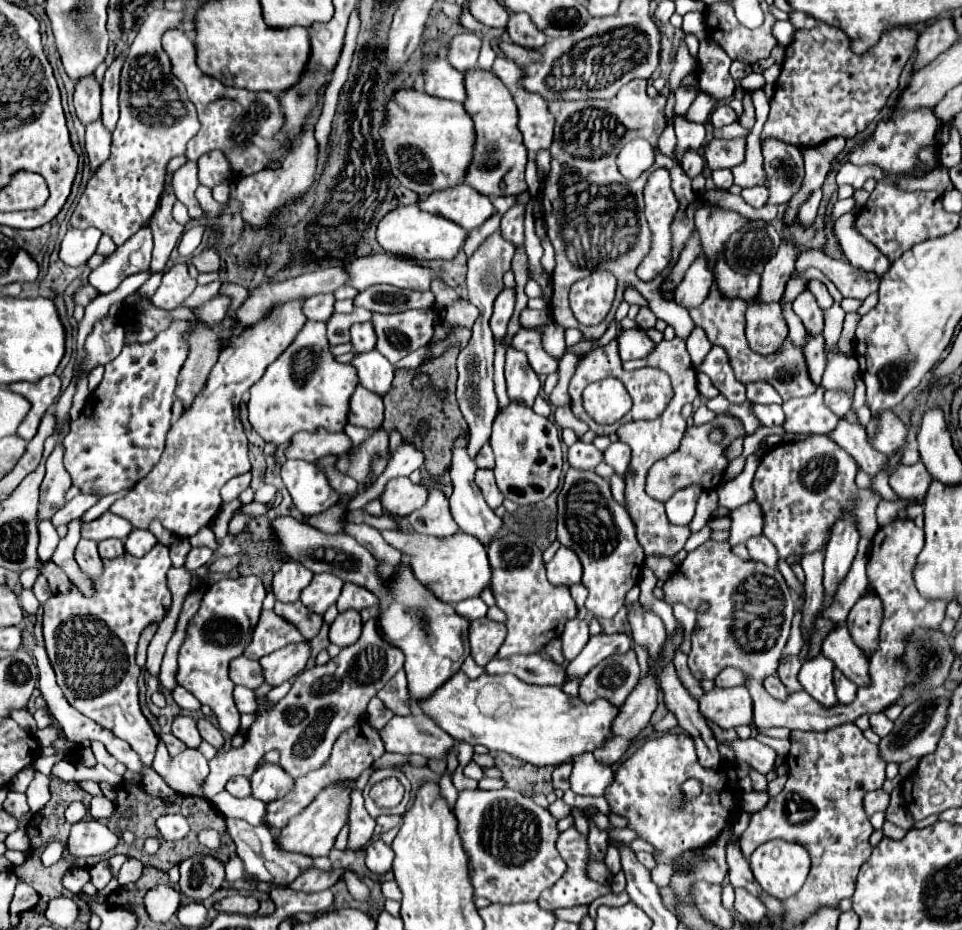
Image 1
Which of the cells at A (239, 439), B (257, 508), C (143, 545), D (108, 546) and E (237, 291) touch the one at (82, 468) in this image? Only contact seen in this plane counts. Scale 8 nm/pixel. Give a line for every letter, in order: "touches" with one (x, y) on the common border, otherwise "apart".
A: touches (161, 454)
B: apart
C: apart
D: apart
E: touches (230, 298)

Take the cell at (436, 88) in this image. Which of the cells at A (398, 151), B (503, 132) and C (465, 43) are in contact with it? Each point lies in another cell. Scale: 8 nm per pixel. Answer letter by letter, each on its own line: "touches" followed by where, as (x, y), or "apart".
A: touches (440, 97)
B: touches (465, 87)
C: touches (453, 66)

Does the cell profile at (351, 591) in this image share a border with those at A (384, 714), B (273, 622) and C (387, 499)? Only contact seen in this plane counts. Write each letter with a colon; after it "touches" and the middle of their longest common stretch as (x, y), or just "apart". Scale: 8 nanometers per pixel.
A: apart
B: apart
C: apart

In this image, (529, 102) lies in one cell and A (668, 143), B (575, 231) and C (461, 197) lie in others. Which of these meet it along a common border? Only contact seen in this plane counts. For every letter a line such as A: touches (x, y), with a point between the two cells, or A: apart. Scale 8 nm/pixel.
A: apart
B: touches (554, 123)
C: apart

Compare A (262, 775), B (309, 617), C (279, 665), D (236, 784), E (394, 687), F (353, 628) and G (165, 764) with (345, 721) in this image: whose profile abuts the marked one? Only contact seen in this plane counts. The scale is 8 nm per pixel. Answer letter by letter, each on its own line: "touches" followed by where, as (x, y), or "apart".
A: touches (285, 771)
B: apart
C: touches (300, 673)
D: touches (234, 777)
E: touches (388, 681)
F: touches (356, 639)
G: touches (204, 779)

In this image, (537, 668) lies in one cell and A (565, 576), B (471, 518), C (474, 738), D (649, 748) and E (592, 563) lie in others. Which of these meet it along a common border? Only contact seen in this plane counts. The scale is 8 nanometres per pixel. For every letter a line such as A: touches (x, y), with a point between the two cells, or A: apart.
A: apart
B: apart
C: touches (521, 679)
D: apart
E: apart

